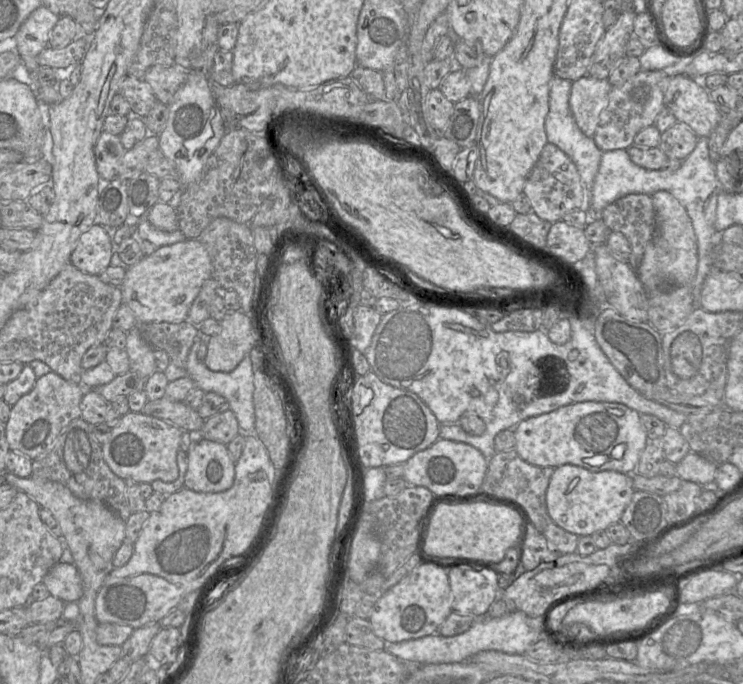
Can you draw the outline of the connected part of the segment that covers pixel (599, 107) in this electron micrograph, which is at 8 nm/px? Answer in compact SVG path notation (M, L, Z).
M589 75L572 82L569 107L579 129L588 137L596 131L600 113L608 103L612 85L608 79Z

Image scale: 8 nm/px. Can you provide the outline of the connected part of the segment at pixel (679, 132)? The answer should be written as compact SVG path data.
M676 122L662 132L659 148L669 159L685 160L695 149L698 136L684 123Z

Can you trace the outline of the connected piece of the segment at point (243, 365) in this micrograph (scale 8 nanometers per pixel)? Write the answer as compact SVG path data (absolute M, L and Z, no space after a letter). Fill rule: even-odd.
M199 333L199 335L195 338L186 362L187 376L189 376L195 382L197 388L202 389L205 393L215 392L225 397L229 403L229 409L237 418L240 431L244 433L254 433L254 377L250 355L247 354L238 364L238 366L231 372L212 371L204 364L204 360L200 360L197 355L201 343L207 342L209 337L211 336L201 336Z

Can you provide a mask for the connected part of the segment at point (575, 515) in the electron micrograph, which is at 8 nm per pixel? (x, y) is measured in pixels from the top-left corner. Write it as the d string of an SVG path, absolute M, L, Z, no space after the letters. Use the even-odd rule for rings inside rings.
M565 464L554 469L546 491L547 510L561 528L580 536L606 530L620 521L635 492L632 475L613 470L592 472L580 466Z

